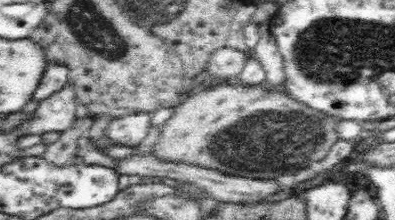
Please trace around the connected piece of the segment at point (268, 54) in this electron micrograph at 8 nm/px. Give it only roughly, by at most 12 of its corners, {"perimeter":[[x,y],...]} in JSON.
{"perimeter":[[270,23],[250,55],[262,64],[270,87],[285,87],[285,67]]}

